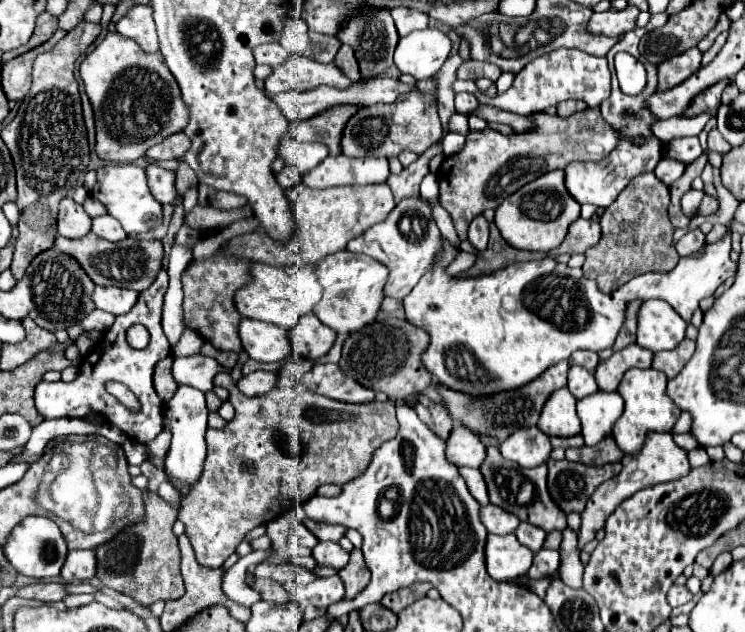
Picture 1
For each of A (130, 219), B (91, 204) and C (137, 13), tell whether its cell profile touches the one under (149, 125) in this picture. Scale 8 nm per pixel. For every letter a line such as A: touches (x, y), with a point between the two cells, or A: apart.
A: touches (121, 163)
B: apart
C: touches (135, 41)

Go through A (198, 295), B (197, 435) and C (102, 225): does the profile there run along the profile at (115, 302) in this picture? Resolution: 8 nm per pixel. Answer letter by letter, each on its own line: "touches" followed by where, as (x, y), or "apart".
A: apart
B: apart
C: apart

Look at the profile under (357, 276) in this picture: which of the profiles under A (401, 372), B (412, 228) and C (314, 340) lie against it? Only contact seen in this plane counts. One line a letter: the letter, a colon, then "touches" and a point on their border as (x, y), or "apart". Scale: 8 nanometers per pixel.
A: touches (362, 326)
B: touches (374, 259)
C: touches (324, 323)

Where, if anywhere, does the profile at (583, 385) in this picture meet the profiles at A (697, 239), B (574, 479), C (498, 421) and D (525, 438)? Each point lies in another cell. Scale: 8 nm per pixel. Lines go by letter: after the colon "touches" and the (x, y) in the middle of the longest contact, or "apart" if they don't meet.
A: apart
B: apart
C: touches (567, 375)
D: apart

